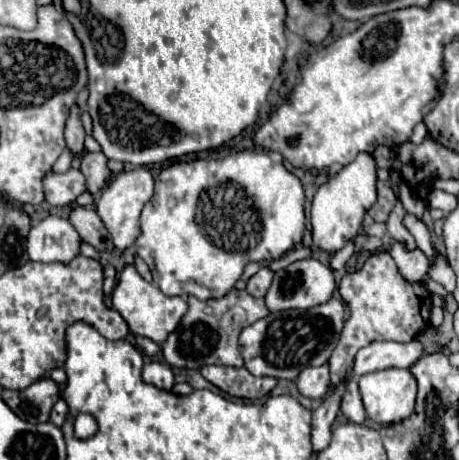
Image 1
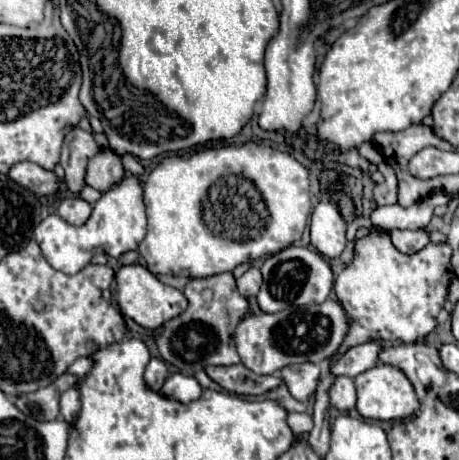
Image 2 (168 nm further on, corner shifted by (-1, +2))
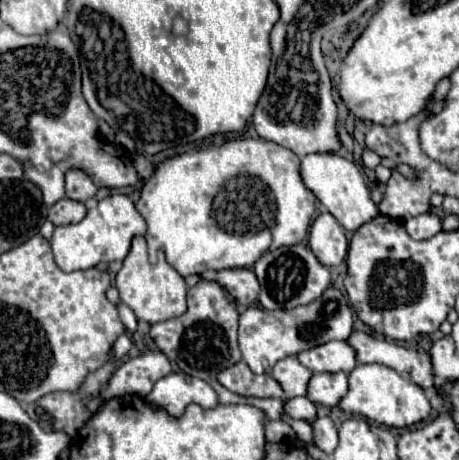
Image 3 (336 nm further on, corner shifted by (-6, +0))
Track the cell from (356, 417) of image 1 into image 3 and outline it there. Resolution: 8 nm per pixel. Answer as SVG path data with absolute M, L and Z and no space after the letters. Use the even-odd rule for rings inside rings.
M336 371L336 373L312 373L308 381L308 391L306 397L314 403L336 407L338 399L346 393L346 373Z

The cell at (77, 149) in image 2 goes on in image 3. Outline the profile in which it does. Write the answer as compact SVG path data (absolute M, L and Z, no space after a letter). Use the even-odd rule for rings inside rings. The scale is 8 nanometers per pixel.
M72 169L66 173L66 197L86 203L86 199L92 199L96 195L98 187L92 183L92 179L80 171L80 169Z

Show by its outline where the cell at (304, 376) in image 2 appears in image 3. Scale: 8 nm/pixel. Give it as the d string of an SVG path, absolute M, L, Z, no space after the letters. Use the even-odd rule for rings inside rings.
M296 357L280 359L272 369L272 377L280 383L286 397L304 395L310 375L312 375L312 371L306 371L306 367L302 367L302 363L298 363Z

